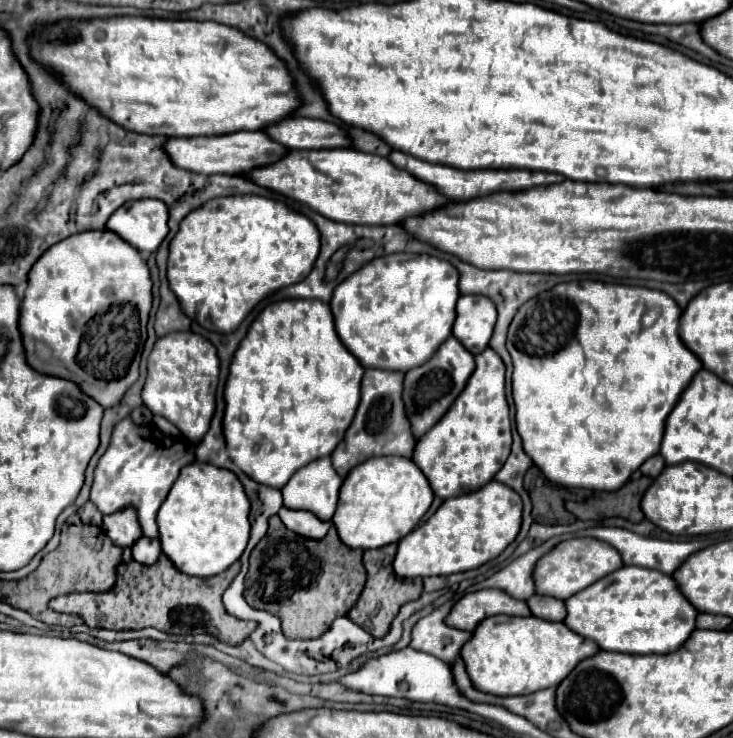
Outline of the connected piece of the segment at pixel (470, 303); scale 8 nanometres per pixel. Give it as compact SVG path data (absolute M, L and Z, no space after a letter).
M461 296L457 300L457 320L453 324L453 336L477 356L489 344L497 310L487 296Z

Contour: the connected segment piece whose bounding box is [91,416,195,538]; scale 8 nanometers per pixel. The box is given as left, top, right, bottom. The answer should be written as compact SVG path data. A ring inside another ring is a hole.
M127 416L115 424L109 448L105 450L93 472L91 500L105 516L133 506L137 510L143 536L157 538L157 510L167 498L181 468L195 460L193 452L195 450L183 438L167 436L157 426L139 426Z

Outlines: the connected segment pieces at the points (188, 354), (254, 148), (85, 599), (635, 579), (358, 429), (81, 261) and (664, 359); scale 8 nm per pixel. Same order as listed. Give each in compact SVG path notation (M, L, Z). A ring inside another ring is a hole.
M171 332L155 342L147 358L147 380L141 390L141 400L153 414L175 424L191 444L197 444L209 430L215 412L217 382L219 360L215 346L193 332Z
M241 130L233 134L219 134L219 136L197 136L197 138L169 138L165 142L165 152L173 156L173 164L177 168L185 168L191 172L205 172L205 174L241 174L249 168L257 168L259 164L269 164L277 160L277 156L285 154L281 144L275 144L265 136L265 132L257 130Z
M165 554L153 566L141 566L131 560L117 566L117 582L111 590L97 596L85 594L65 594L53 598L49 608L55 612L79 614L89 628L107 628L107 630L139 630L139 628L157 628L171 634L213 634L227 644L241 644L253 630L255 622L243 622L235 616L229 616L221 604L221 594L237 576L241 564L231 564L225 572L209 578L187 576L179 572Z
M623 566L589 588L565 600L567 616L563 624L583 638L599 644L601 650L625 654L675 652L695 630L697 610L679 592L675 580L663 572Z
M369 368L363 374L361 380L361 404L357 408L357 414L345 432L345 438L331 454L333 468L343 478L349 474L351 468L365 462L373 456L411 456L415 448L415 438L409 430L409 422L405 420L405 408L401 400L401 388L403 388L403 372L381 372L377 368Z
M91 230L57 242L33 264L19 310L19 332L25 344L29 340L37 340L49 346L53 358L69 372L59 378L75 382L85 396L97 400L107 410L121 404L123 394L139 378L141 340L147 338L145 326L149 310L151 278L143 256L115 232Z
M561 282L549 292L541 292L533 300L527 300L521 310L517 310L509 334L507 334L507 350L513 358L513 400L517 408L517 432L523 440L523 448L535 466L549 478L551 482L567 488L587 488L587 490L619 490L629 476L653 454L661 448L665 418L669 416L671 408L677 404L681 392L689 386L691 378L701 370L701 360L681 342L679 338L679 318L681 308L669 298L665 292L649 290L643 286L629 286L624 284L610 284L604 282Z

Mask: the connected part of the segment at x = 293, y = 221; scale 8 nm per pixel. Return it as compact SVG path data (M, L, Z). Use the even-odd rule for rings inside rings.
M227 196L209 200L201 208L189 212L181 220L177 236L169 244L167 280L169 288L177 296L181 310L201 322L203 328L213 332L233 332L243 318L261 302L267 294L301 282L313 268L319 254L319 232L317 226L303 214L293 212L283 202L263 196Z

